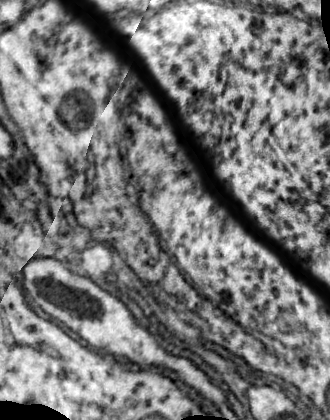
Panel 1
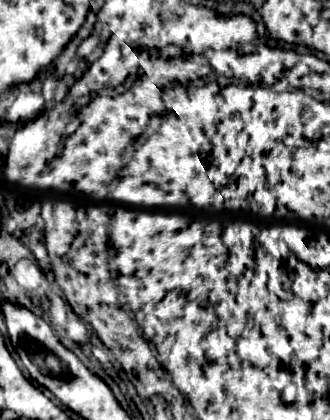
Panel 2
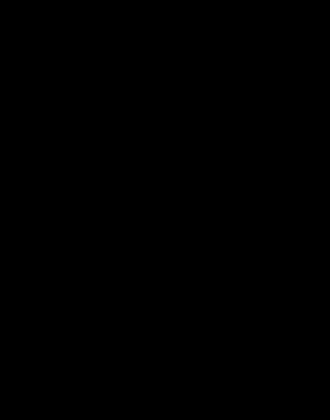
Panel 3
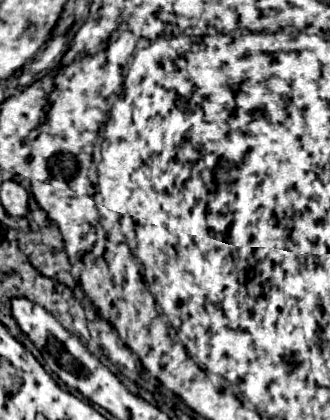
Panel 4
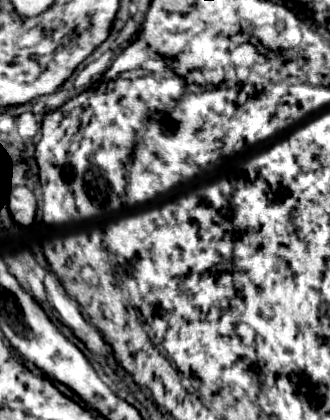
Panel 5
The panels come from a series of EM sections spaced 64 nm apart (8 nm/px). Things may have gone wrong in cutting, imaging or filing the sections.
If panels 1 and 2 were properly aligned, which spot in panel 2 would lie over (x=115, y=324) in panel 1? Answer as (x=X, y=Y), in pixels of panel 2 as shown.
(x=100, y=399)

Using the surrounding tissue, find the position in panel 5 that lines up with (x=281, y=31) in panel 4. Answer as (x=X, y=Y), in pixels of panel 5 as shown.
(x=325, y=89)

